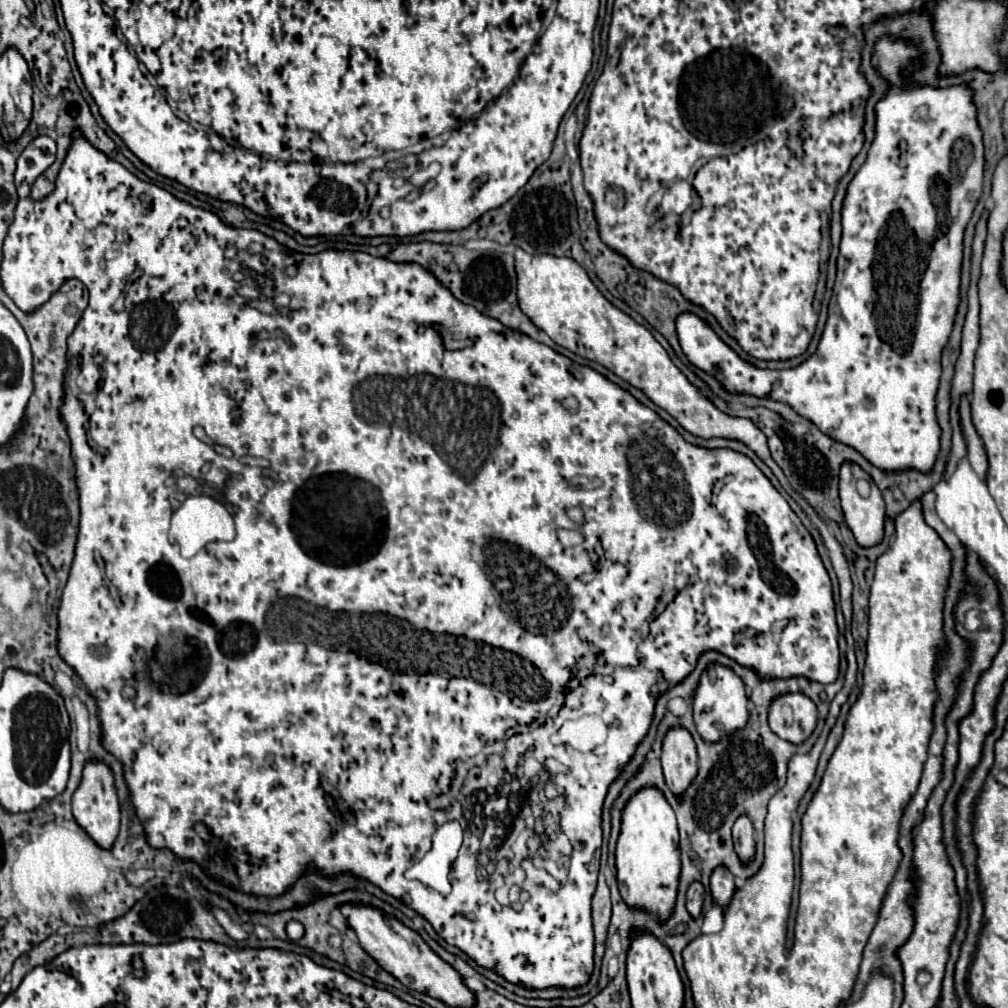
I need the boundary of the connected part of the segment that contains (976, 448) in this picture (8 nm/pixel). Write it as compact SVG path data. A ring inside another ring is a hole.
M961 397L959 417L961 417L961 429L963 429L963 435L965 435L965 443L967 443L969 461L973 465L973 469L977 469L977 473L981 473L981 479L985 479L985 473L987 473L987 455L985 455L985 449L981 445L981 439L979 439L973 423L971 423L971 411L969 411L967 397Z

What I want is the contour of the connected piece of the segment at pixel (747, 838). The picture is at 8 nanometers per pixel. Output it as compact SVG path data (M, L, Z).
M739 815L733 825L733 843L735 851L741 857L741 861L751 861L755 853L755 841L753 841L753 823L747 815Z

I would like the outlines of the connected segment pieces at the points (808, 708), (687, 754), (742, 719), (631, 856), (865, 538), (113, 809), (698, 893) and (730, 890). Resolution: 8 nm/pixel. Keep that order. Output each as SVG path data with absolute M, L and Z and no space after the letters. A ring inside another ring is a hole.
M785 693L771 701L769 725L785 741L805 741L817 725L817 707L805 693Z
M671 727L665 733L661 747L663 775L673 793L683 793L685 785L697 773L697 749L691 733L685 727Z
M711 663L701 673L699 685L693 695L693 719L699 735L705 741L717 741L717 737L723 737L733 729L741 729L741 725L747 723L747 717L749 711L747 711L747 695L743 681L735 675L733 669L719 663Z
M643 787L629 797L621 813L621 831L615 847L615 867L621 897L629 907L643 907L657 913L661 919L669 917L677 895L679 861L679 831L677 819L665 795L657 787Z
M845 461L839 471L839 497L845 513L845 521L853 531L859 545L877 545L883 537L885 503L881 491L857 463ZM867 479L871 483L871 495L865 499L857 493L857 481Z
M87 761L83 769L83 779L73 793L73 817L75 821L93 837L101 847L109 847L119 833L119 801L115 789L115 777L107 763Z
M693 881L687 889L687 909L693 917L699 917L701 915L701 907L703 907L703 885L699 881Z
M723 865L715 867L711 873L711 895L713 895L713 899L721 907L725 907L731 901L733 893L735 893L735 879L733 879L731 871Z

